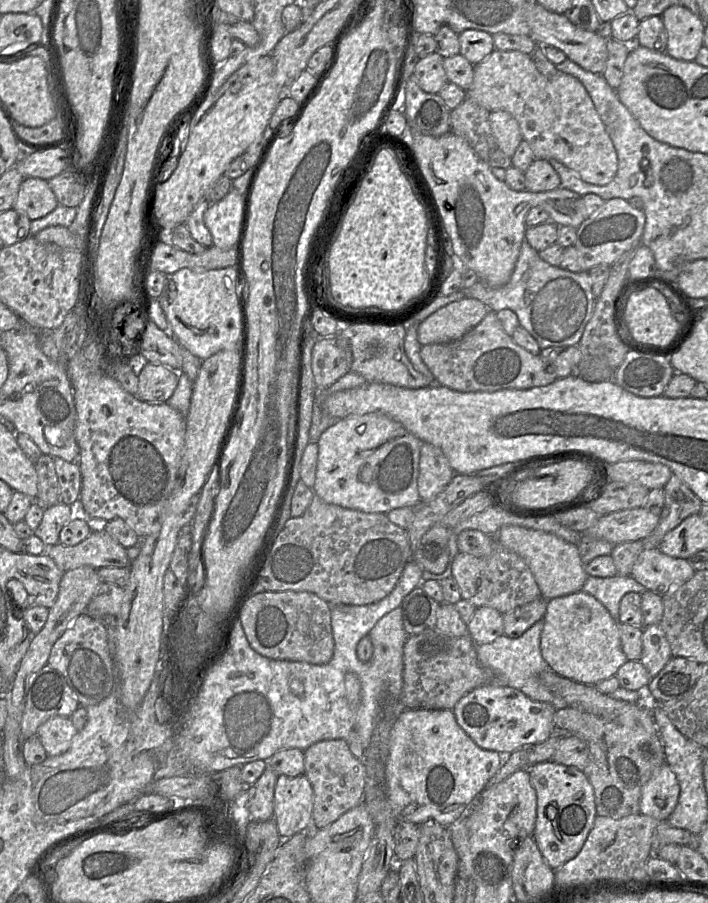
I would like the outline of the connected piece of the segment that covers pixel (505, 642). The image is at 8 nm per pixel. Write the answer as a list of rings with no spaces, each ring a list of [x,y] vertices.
[[[542,618],[518,638],[510,638],[503,634],[490,643],[479,644],[477,657],[484,667],[492,671],[493,682],[491,683],[516,688],[533,700],[550,703],[557,710],[564,709],[569,707],[568,703],[540,681],[541,672],[552,670],[541,654],[540,637],[543,627]]]

